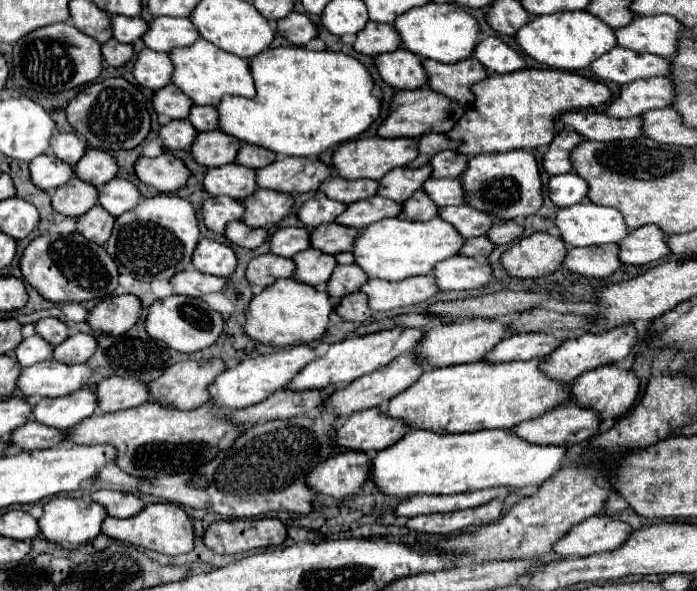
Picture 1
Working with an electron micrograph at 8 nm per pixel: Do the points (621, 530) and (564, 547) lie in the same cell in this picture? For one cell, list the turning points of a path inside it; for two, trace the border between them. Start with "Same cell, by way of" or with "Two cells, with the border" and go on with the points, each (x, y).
Same cell, by way of (584, 549)

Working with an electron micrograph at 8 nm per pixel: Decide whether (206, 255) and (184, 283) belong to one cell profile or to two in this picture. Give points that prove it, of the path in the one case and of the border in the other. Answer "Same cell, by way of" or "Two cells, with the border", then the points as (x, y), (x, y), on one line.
Two cells, with the border (192, 268), (195, 268), (196, 270), (203, 272), (204, 274), (213, 274), (214, 276), (221, 276), (224, 278), (229, 277)

